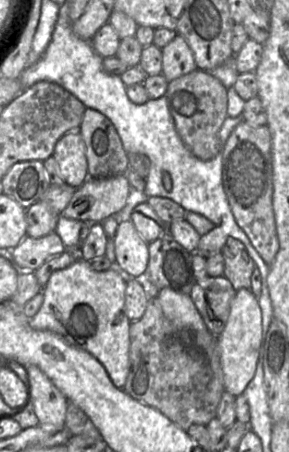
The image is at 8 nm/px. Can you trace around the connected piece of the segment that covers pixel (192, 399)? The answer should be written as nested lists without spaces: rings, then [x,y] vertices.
[[[150,296],[141,319],[130,325],[129,373],[123,390],[139,402],[158,409],[184,430],[194,424],[208,426],[217,416],[217,408],[225,392],[220,363],[218,337],[215,346],[202,350],[196,345],[195,335],[187,328],[175,326],[163,313],[156,296]]]

